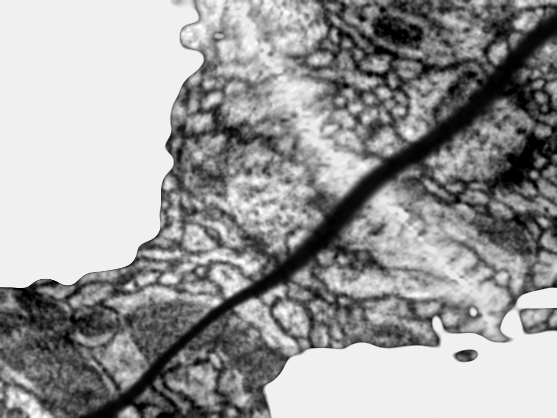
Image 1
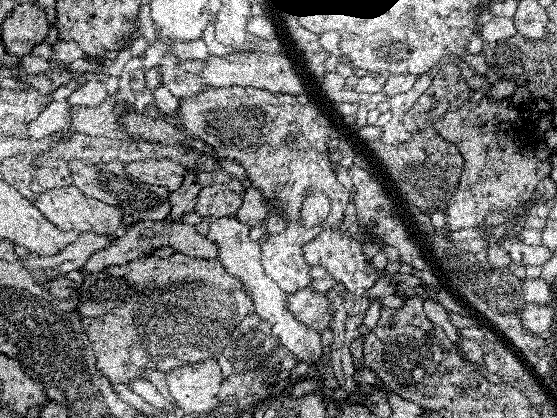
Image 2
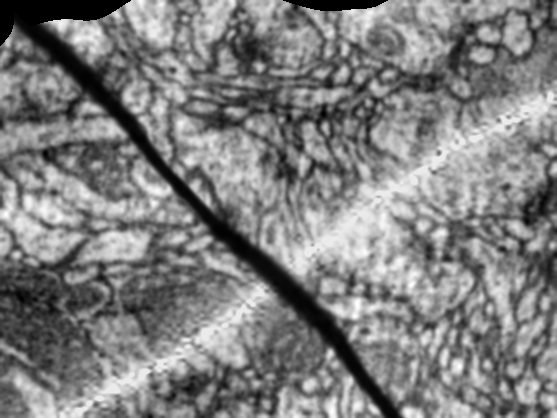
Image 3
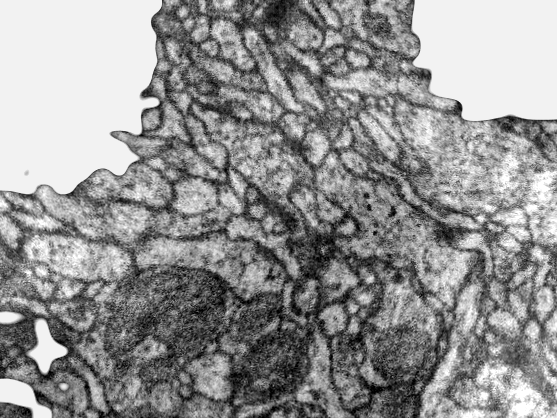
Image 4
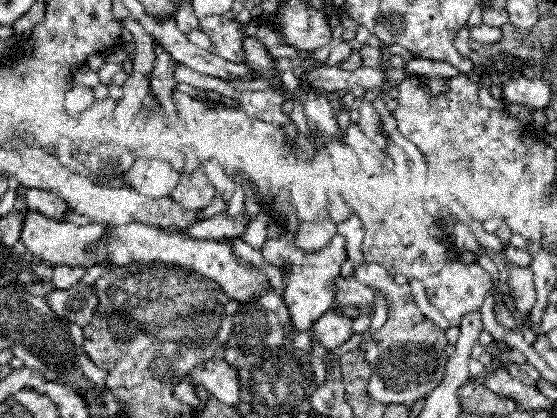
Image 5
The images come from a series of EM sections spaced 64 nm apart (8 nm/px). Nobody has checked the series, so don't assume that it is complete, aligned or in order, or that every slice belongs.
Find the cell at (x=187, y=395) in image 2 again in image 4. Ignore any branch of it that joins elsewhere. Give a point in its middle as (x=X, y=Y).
(x=211, y=375)

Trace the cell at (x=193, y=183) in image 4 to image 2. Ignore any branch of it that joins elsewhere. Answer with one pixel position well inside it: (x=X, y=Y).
(x=214, y=201)

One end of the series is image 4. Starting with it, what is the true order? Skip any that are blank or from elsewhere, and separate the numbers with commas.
4, 5, 3, 1, 2

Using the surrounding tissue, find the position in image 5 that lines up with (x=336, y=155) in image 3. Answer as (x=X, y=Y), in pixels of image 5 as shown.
(x=352, y=138)

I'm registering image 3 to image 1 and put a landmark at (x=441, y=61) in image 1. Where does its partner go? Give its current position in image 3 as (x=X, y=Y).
(x=417, y=71)

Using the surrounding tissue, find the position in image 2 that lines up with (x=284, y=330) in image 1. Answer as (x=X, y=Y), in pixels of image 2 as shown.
(x=306, y=319)

